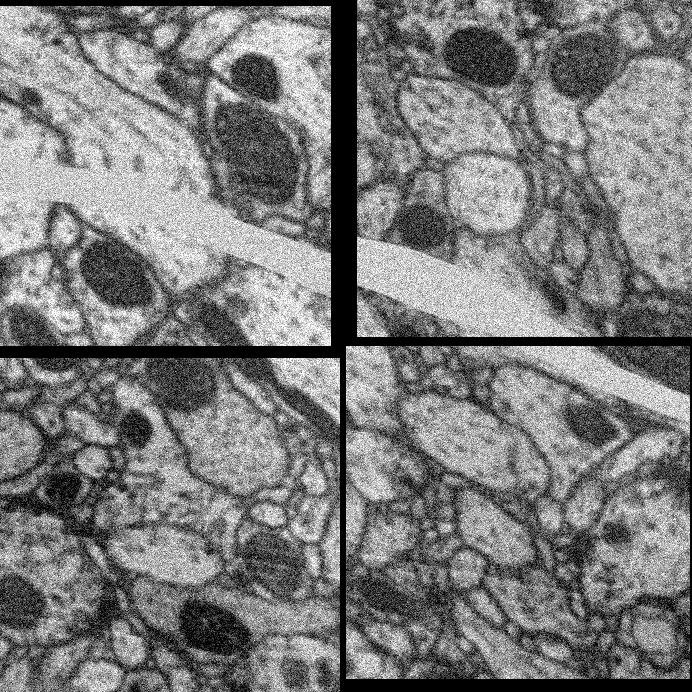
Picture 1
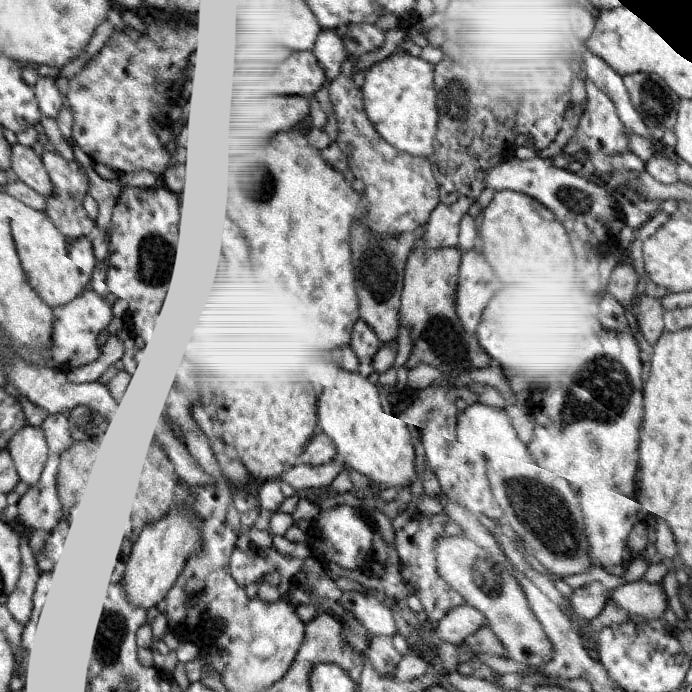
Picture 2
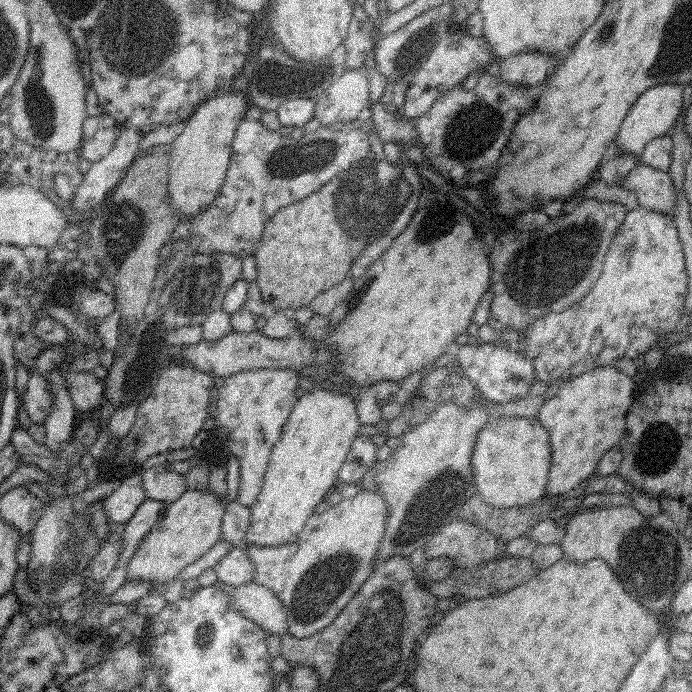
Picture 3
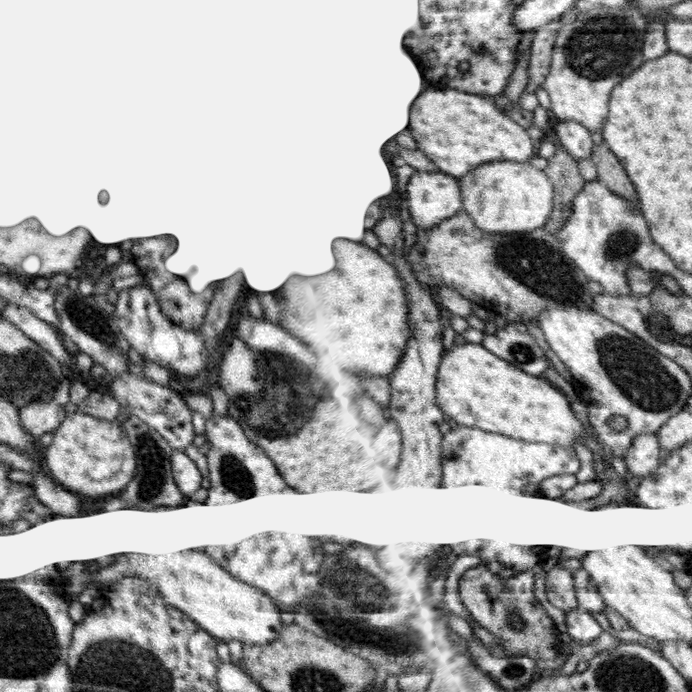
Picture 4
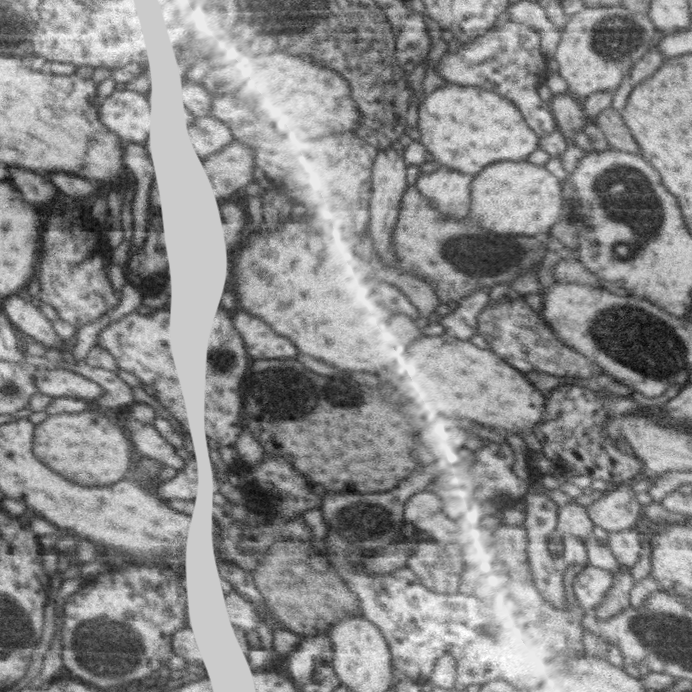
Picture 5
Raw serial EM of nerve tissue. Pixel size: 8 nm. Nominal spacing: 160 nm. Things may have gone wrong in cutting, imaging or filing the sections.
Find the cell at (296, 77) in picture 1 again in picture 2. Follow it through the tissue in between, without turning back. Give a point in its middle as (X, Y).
(401, 95)

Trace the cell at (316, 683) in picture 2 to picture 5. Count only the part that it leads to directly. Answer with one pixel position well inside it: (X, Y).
(590, 586)

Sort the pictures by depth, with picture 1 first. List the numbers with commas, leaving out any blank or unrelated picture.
1, 3, 4, 5, 2

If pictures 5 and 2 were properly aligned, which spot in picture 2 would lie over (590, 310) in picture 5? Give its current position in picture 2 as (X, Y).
(528, 471)

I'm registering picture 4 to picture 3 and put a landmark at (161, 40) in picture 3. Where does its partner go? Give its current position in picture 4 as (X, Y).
(129, 654)

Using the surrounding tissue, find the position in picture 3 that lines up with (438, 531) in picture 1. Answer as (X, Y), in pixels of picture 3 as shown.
(201, 455)

